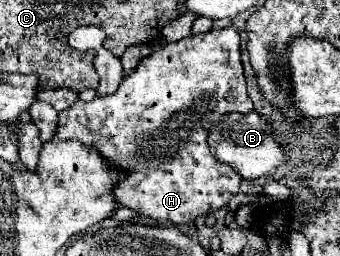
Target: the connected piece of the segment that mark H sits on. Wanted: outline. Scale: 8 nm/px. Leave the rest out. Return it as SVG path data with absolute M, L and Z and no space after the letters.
M228 26L170 42L158 52L142 58L140 64L122 78L114 94L96 96L90 102L76 100L70 108L58 114L54 138L76 138L84 146L92 146L106 162L112 162L120 172L126 174L112 194L118 206L134 210L134 214L140 218L182 224L220 210L234 194L238 194L242 176L236 168L212 156L208 148L208 134L212 124L224 114L252 112L252 108L254 106L246 92L246 80L240 62L240 36L234 26Z

